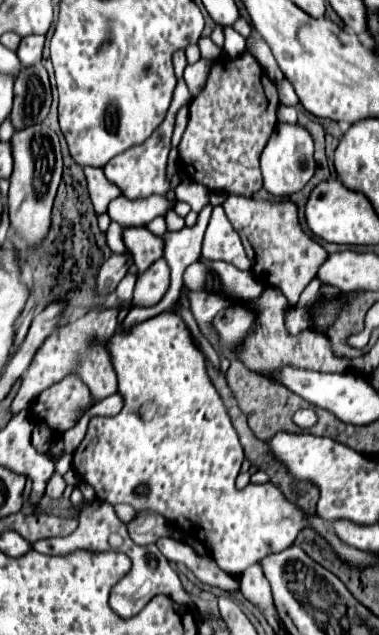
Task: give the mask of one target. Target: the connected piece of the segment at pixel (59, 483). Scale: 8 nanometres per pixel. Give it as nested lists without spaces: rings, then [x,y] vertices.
[[[53,474],[51,480],[47,482],[47,490],[45,490],[45,496],[57,500],[63,496],[63,490],[65,490],[65,480],[61,474]]]

